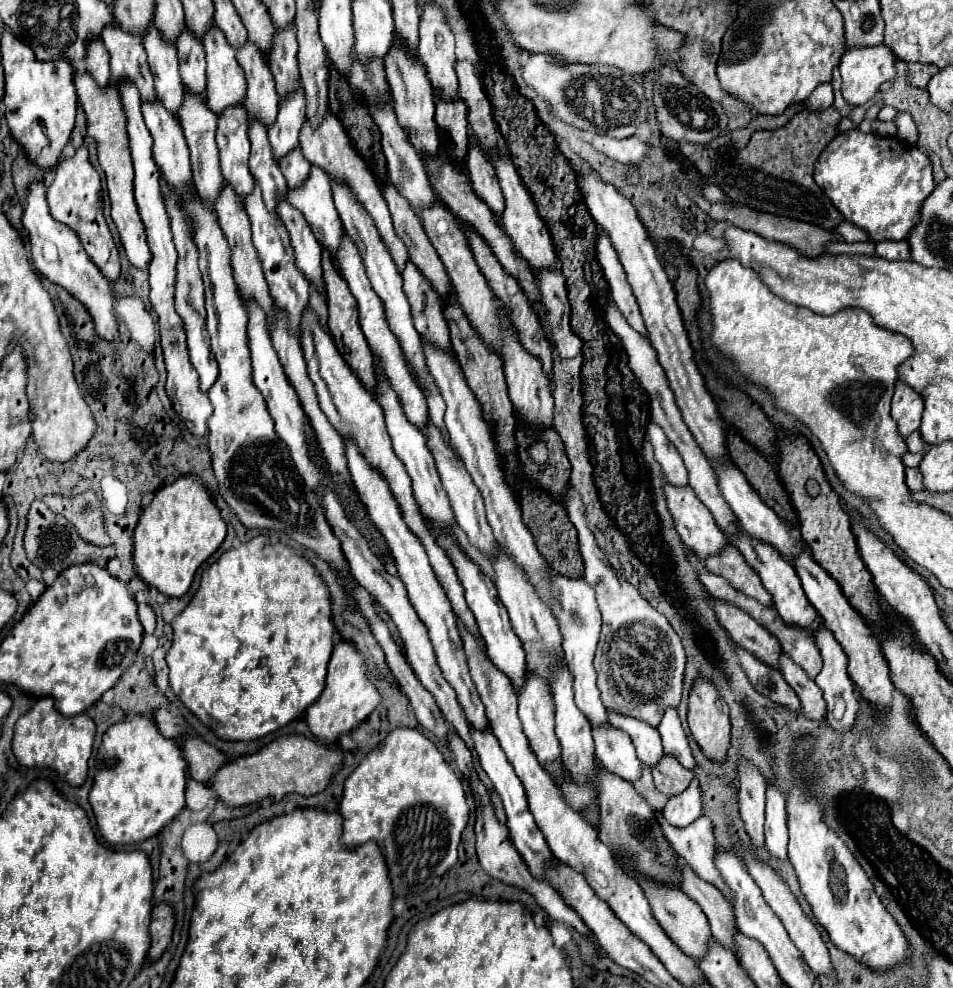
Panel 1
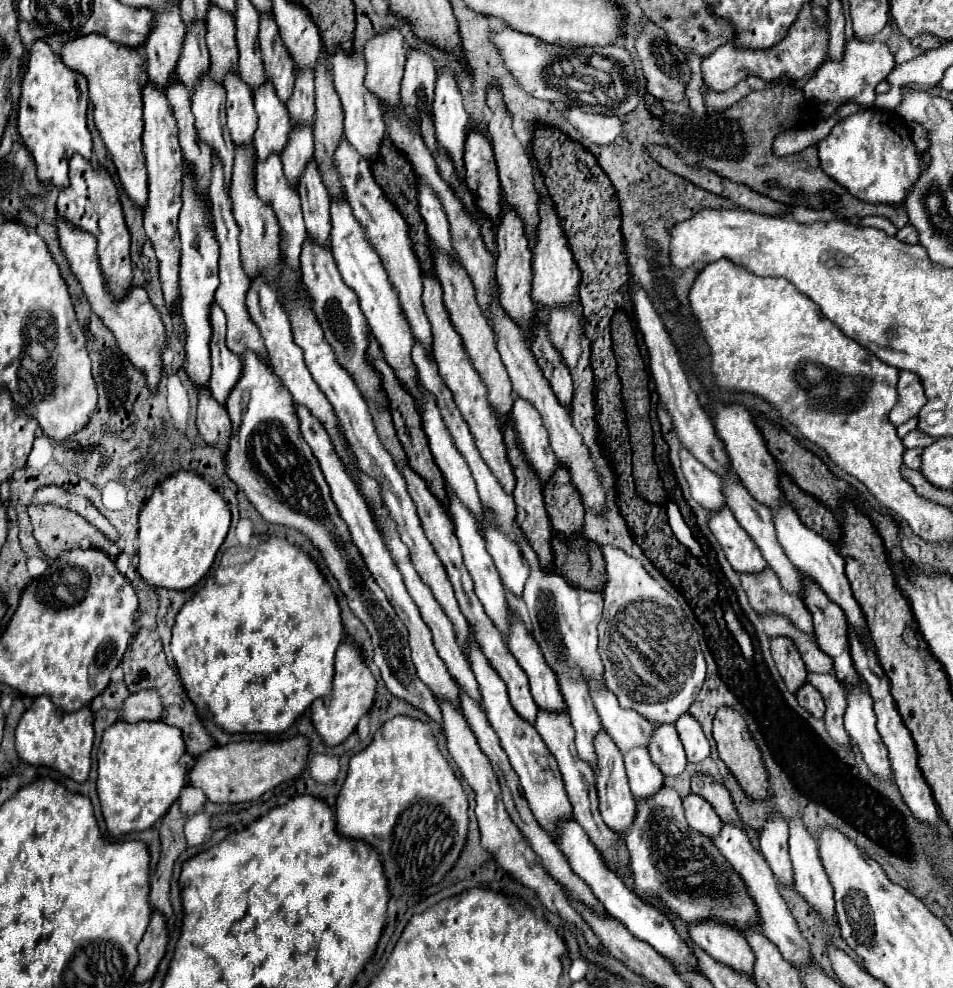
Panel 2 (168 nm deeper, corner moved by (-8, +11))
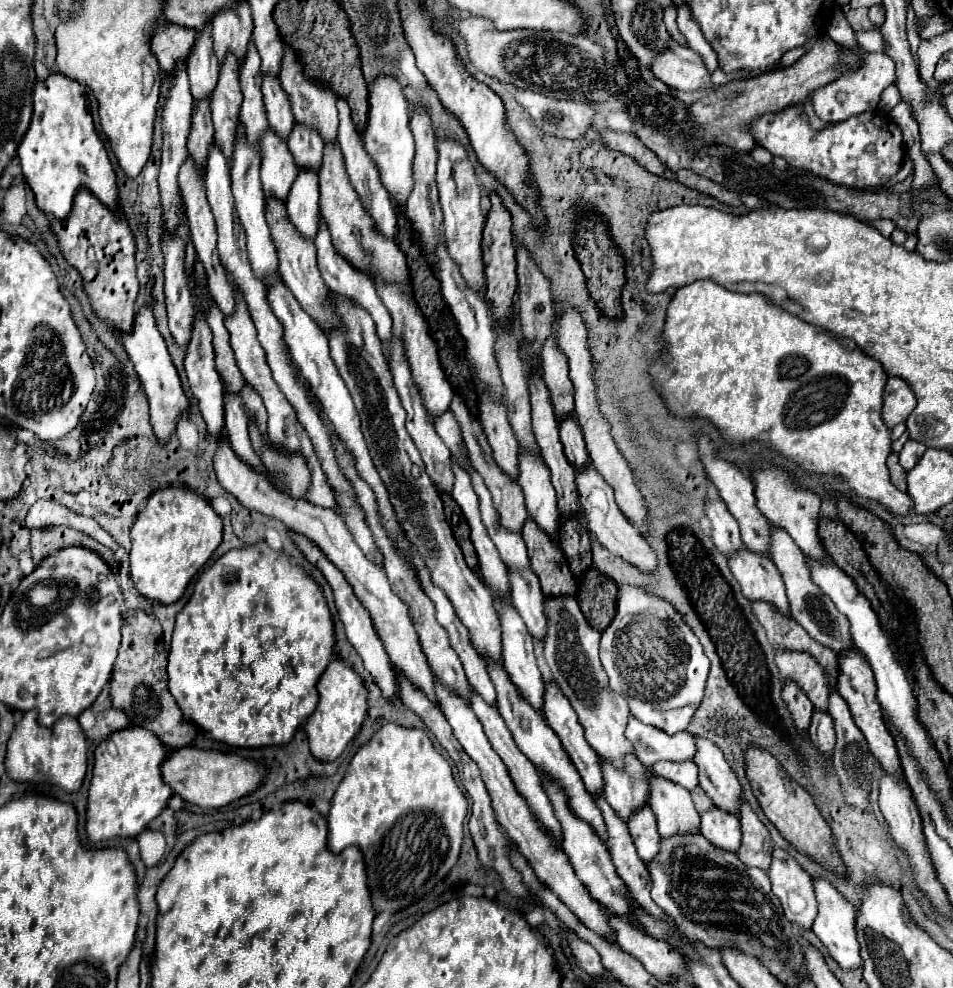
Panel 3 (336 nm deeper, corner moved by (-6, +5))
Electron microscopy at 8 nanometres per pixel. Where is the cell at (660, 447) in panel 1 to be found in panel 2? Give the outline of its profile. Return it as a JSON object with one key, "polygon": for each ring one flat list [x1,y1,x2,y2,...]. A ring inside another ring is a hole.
{"polygon":[[680,450,680,460,692,498,708,512,718,512,724,508,726,498,722,494,722,480,704,464,700,464,688,450]]}

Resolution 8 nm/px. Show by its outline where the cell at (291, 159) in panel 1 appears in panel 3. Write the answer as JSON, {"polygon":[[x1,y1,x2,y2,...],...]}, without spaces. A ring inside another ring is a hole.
{"polygon":[[320,220,320,224,318,224,318,234,314,238,314,244,316,244,316,250,318,250,318,270,320,270,326,286,330,286,332,292,346,296,346,298,354,300,356,304,360,304,362,308,366,308,368,314,372,316,374,324,376,324,376,332,378,332,380,340,388,340,390,334,392,334,392,318,390,318,390,312,386,310,386,306,380,302,380,298,374,290,374,282,368,278,366,272,358,270,356,266,352,266,346,258,342,258,338,254,338,250,332,244,332,238,330,238,330,232,328,232,328,226,326,226,324,220]]}

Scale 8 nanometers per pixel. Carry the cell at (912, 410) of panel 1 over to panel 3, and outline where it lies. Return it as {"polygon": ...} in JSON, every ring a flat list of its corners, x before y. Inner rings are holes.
{"polygon":[[896,376,888,378,886,392,884,392,884,408,882,408,882,420,888,428,894,428,896,424,906,422,906,418,916,408,916,396,910,390,910,386]]}

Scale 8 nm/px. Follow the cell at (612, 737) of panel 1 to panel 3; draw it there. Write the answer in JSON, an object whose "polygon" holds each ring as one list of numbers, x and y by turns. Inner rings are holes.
{"polygon":[[650,774,650,780,648,806,656,816,658,832,662,836,670,836,676,832,698,830,700,818,688,790,674,782,666,782,656,774]]}

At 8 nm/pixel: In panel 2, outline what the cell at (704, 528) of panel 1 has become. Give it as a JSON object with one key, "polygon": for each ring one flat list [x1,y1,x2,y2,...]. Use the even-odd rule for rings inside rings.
{"polygon":[[722,508,712,514,710,530,724,548,732,568,744,574,760,574,768,568,768,562,760,554,760,548,750,540,746,530,738,524,730,508]]}

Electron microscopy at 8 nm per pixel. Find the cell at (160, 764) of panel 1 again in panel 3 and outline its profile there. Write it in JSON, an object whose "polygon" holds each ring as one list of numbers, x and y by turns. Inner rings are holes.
{"polygon":[[130,726,102,740,94,750,94,778,88,790,88,838,102,842,110,838,136,838,162,814,172,790,162,782,162,762,168,750,142,726]]}

